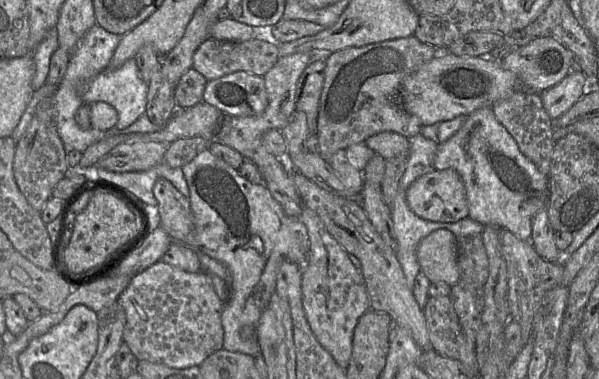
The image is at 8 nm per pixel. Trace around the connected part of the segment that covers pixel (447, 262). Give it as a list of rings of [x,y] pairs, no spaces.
[[[447,229],[425,236],[417,247],[417,261],[430,282],[442,281],[453,286],[459,282],[457,239]]]

